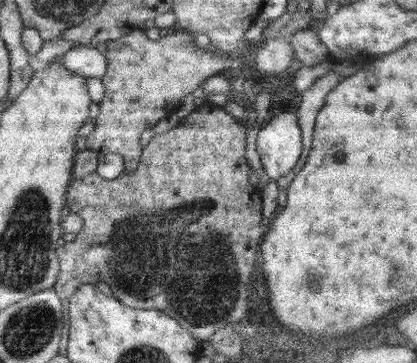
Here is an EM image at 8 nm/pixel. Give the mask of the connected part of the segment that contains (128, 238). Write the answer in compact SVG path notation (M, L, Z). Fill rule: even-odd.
M205 101L181 119L175 128L165 133L154 134L148 145L142 149L139 165L131 175L121 173L117 178L108 180L93 172L86 177L71 179L66 196L66 211L77 212L83 220L83 225L81 230L76 233L73 242L58 246L56 249L60 270L57 281L52 287L61 299L65 319L69 315L69 298L75 294L75 290L80 285L97 285L99 281L105 281L109 284L113 295L123 304L135 309L158 309L165 312L169 317L175 318L179 325L200 341L209 341L215 331L221 327L227 325L238 327L238 323L245 317L247 311L247 296L249 295L247 285L251 283L255 257L257 257L257 251L260 251L260 242L266 232L266 227L261 224L263 221L262 193L248 180L251 171L246 161L247 138L248 133L245 131L243 122L239 122L237 118L225 112L223 107Z

